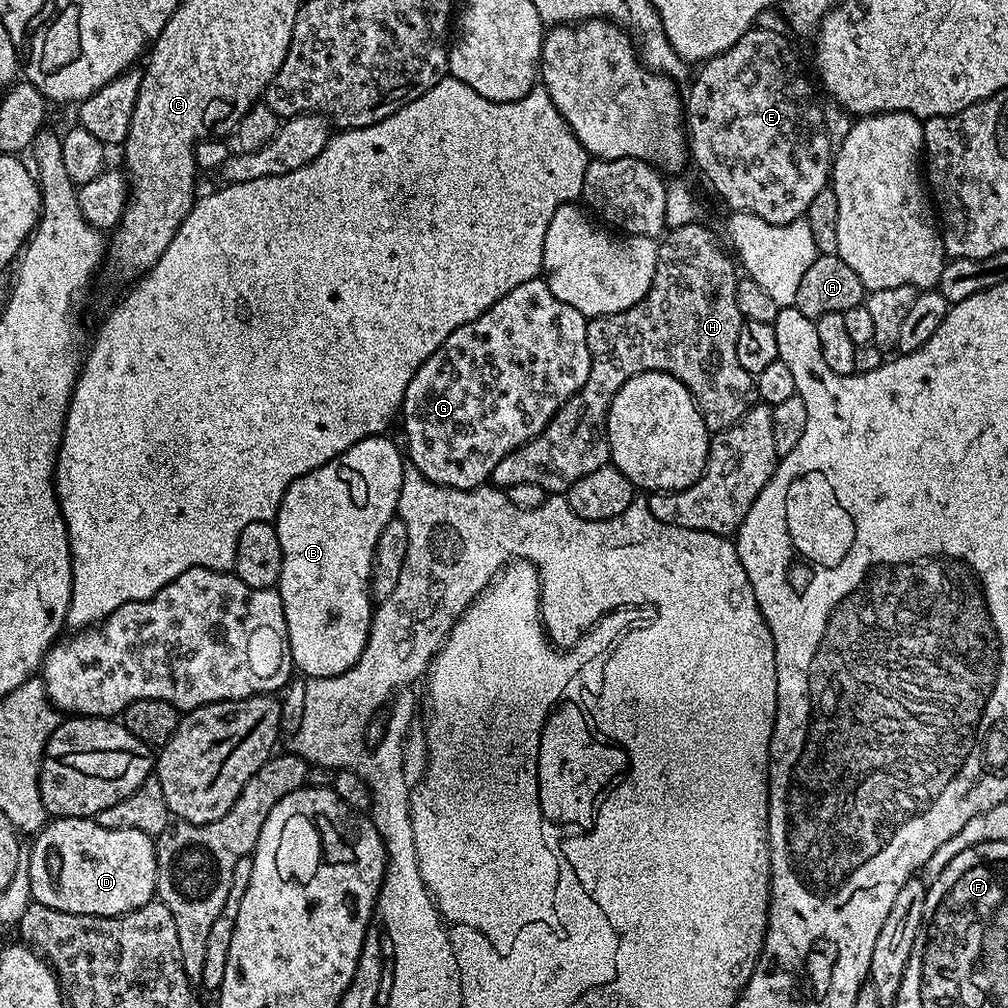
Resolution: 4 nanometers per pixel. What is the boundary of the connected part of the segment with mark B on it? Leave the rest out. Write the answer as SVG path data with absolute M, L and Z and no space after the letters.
M387 435L367 436L365 440L359 440L354 446L350 446L342 454L338 454L330 462L310 470L306 475L300 476L286 490L286 494L280 503L280 509L276 511L275 525L278 534L278 542L282 546L282 570L280 571L280 583L278 591L282 598L282 606L286 614L286 626L288 627L288 641L290 642L290 654L297 673L305 677L317 680L318 678L330 678L350 670L358 662L362 650L368 641L370 626L372 625L372 613L374 611L374 601L372 598L372 563L374 562L374 550L378 546L378 534L397 515L396 507L400 501L400 491L406 471L406 460L396 449L396 444L392 440L387 440Z

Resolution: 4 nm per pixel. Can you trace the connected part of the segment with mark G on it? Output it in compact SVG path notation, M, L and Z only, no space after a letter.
M544 278L522 282L522 286L514 286L510 294L494 302L494 306L490 306L490 310L482 313L477 320L466 322L466 326L458 326L458 330L454 330L454 334L450 334L450 338L446 338L446 342L442 342L442 346L438 346L438 350L434 350L434 354L426 358L426 362L416 371L414 378L410 378L406 386L402 417L404 416L404 436L408 439L406 456L411 467L419 470L430 482L447 488L479 488L487 485L494 466L498 466L498 462L502 462L506 454L510 454L515 448L521 448L527 440L533 440L534 437L539 436L546 425L552 421L557 410L586 382L592 365L592 355L586 338L587 329L586 317L578 310L574 310L574 306L566 306L566 302L554 298L547 279Z

